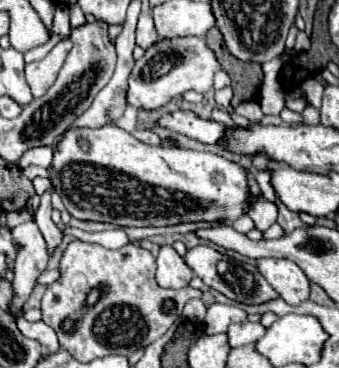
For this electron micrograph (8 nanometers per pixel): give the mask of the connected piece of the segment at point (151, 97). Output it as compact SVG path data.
M188 36L174 40L160 40L154 48L148 48L146 54L136 62L126 90L126 104L136 110L158 110L166 106L172 98L182 96L188 90L206 92L212 88L212 78L220 70L220 64L214 60L214 52L206 46L204 38Z

